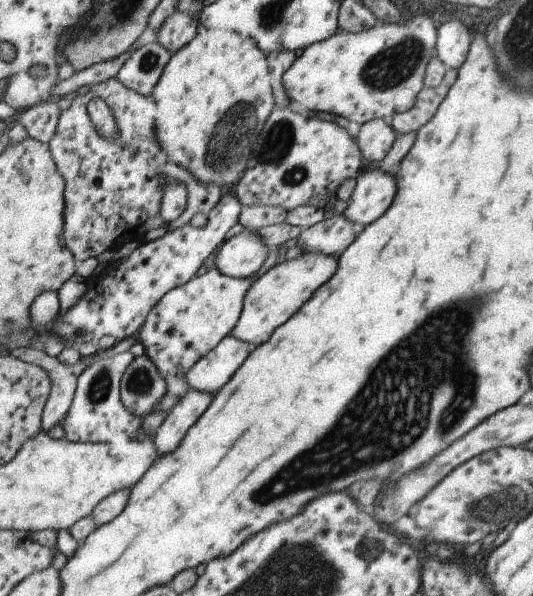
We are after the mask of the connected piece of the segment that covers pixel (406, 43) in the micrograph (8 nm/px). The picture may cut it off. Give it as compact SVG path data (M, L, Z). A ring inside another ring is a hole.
M417 16L403 24L381 24L367 32L339 30L331 38L308 46L284 74L290 101L305 106L309 113L328 112L360 125L378 118L390 120L394 114L410 111L426 86L430 60L437 55L438 29L429 16Z

